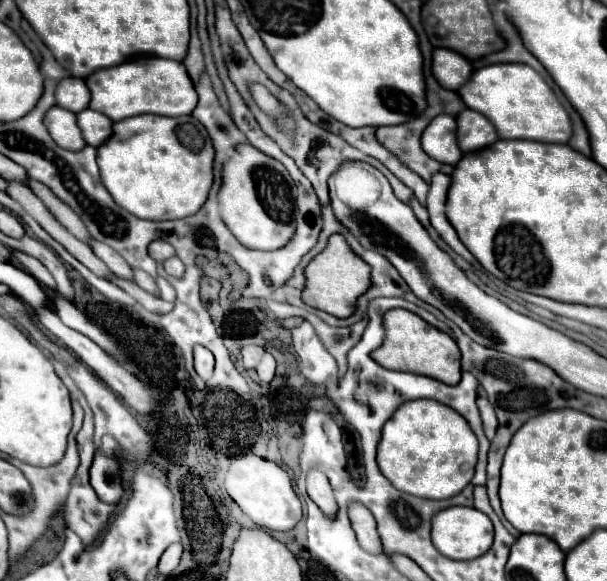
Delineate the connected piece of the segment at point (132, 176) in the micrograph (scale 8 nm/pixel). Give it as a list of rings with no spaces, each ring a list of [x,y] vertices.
[[[193,116],[125,118],[113,124],[111,138],[97,150],[103,184],[127,212],[143,220],[179,220],[199,212],[213,186],[213,158],[213,142]]]

